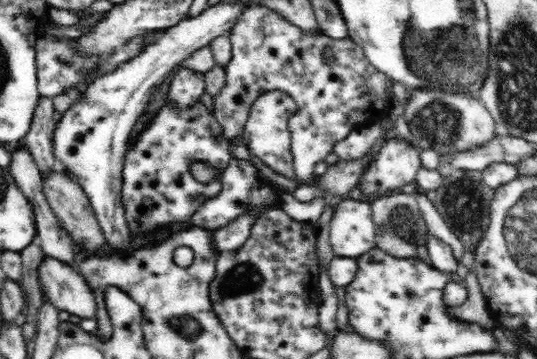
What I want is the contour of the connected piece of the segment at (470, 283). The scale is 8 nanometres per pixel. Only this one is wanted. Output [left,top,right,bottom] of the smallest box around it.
[447,270,496,331]

